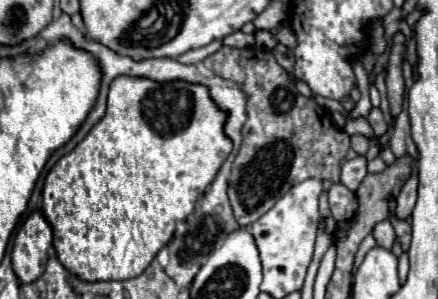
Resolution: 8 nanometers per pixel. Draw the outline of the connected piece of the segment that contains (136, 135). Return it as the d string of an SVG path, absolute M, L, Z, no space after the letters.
M117 77L109 89L109 101L107 101L105 117L87 133L87 137L69 155L61 157L45 177L41 211L47 219L47 223L51 225L53 247L57 251L57 259L61 261L61 265L69 273L79 277L81 281L89 281L89 283L93 283L93 281L125 281L125 279L133 279L133 277L141 275L145 271L145 267L155 259L157 251L167 245L177 223L185 221L187 215L193 211L195 201L209 187L209 183L215 179L221 163L227 159L227 155L231 151L231 141L225 137L223 125L225 125L225 113L219 111L217 105L211 101L207 87L181 83L181 81L153 83L151 79Z

